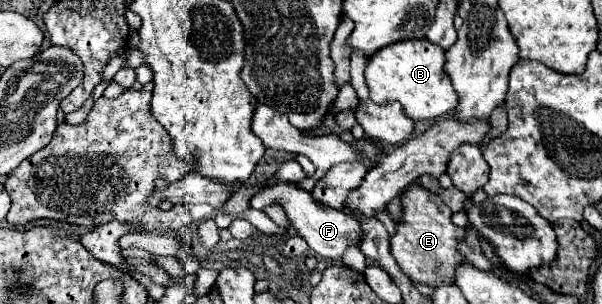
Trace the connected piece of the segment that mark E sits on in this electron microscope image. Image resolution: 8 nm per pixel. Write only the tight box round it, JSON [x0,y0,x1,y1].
[391,183,465,287]

